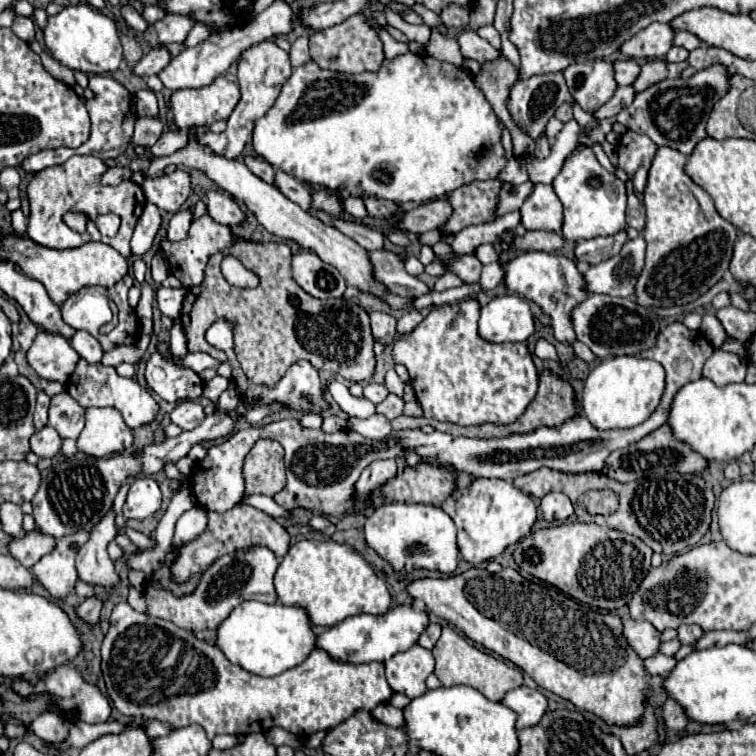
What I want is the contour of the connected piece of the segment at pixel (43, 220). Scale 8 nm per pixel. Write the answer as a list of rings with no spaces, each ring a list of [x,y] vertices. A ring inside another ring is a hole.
[[[74,155],[72,159],[68,159],[66,163],[62,163],[58,167],[50,167],[50,169],[36,173],[28,185],[28,199],[30,199],[28,237],[34,243],[38,243],[42,247],[50,247],[50,249],[74,249],[74,247],[82,247],[90,241],[100,241],[100,243],[114,247],[120,255],[124,255],[128,259],[132,255],[130,253],[132,231],[136,227],[138,215],[142,213],[146,201],[144,201],[142,187],[138,183],[122,181],[120,185],[102,185],[100,175],[104,175],[106,169],[108,169],[108,165],[102,159]],[[68,211],[84,213],[88,217],[86,233],[76,233],[74,229],[70,229],[64,223],[62,215]],[[102,213],[116,213],[122,217],[122,225],[120,225],[120,231],[116,233],[116,237],[100,235],[94,219]]]

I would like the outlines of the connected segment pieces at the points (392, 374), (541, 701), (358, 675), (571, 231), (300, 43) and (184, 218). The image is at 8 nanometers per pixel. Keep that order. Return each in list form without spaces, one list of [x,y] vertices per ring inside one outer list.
[[[388,369],[388,373],[386,373],[386,389],[390,391],[390,393],[394,393],[394,395],[398,395],[398,397],[402,397],[402,391],[404,391],[404,383],[402,383],[402,379],[396,375],[396,371],[394,369]]]
[[[522,685],[514,691],[508,691],[506,697],[502,699],[502,703],[518,713],[516,727],[520,727],[520,729],[534,727],[548,713],[548,699],[540,691],[530,689],[526,685]]]
[[[118,603],[112,611],[112,617],[110,617],[110,631],[106,633],[104,637],[104,643],[102,643],[102,673],[104,673],[104,681],[106,681],[106,693],[108,697],[112,699],[112,703],[116,705],[116,709],[122,713],[122,715],[130,715],[130,717],[136,717],[136,719],[160,719],[160,721],[168,721],[170,725],[174,725],[176,729],[180,727],[186,727],[190,723],[198,723],[206,729],[206,735],[210,739],[214,739],[216,735],[220,733],[234,733],[234,735],[248,735],[252,731],[264,731],[264,729],[270,729],[270,727],[282,727],[294,735],[302,735],[302,737],[310,737],[314,735],[316,731],[328,731],[330,727],[336,727],[338,723],[346,721],[354,711],[358,709],[376,709],[380,703],[386,703],[390,701],[390,697],[394,695],[392,687],[388,687],[386,679],[384,679],[384,663],[336,663],[334,659],[328,659],[328,655],[324,655],[324,651],[320,649],[314,649],[308,659],[280,675],[274,675],[274,677],[260,677],[260,675],[252,675],[250,671],[244,671],[242,667],[236,667],[234,663],[228,663],[228,659],[224,659],[224,653],[216,647],[216,645],[210,645],[202,639],[198,639],[192,631],[184,631],[180,627],[176,627],[172,621],[164,621],[164,619],[156,619],[156,617],[150,617],[150,615],[144,615],[144,613],[138,613],[134,611],[128,603]]]
[[[590,147],[584,151],[574,151],[564,161],[564,167],[554,179],[552,187],[564,205],[564,239],[584,241],[600,235],[616,235],[618,231],[626,229],[626,185],[598,163]]]
[[[298,37],[292,43],[292,51],[290,51],[290,61],[294,67],[300,67],[304,63],[310,61],[310,51],[308,51],[308,37]]]
[[[190,209],[178,211],[178,213],[170,219],[168,239],[170,239],[170,241],[180,241],[180,239],[184,239],[184,235],[188,233],[190,223],[192,223],[192,211],[190,211]]]

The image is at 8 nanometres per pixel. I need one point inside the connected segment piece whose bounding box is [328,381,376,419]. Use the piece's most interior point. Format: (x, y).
(360, 407)

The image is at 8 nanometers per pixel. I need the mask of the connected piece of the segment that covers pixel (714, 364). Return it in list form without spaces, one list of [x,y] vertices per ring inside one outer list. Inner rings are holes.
[[[714,349],[714,355],[704,363],[702,377],[714,381],[716,385],[730,385],[730,383],[742,383],[746,375],[746,361],[742,361],[734,353],[726,353],[720,349]]]

